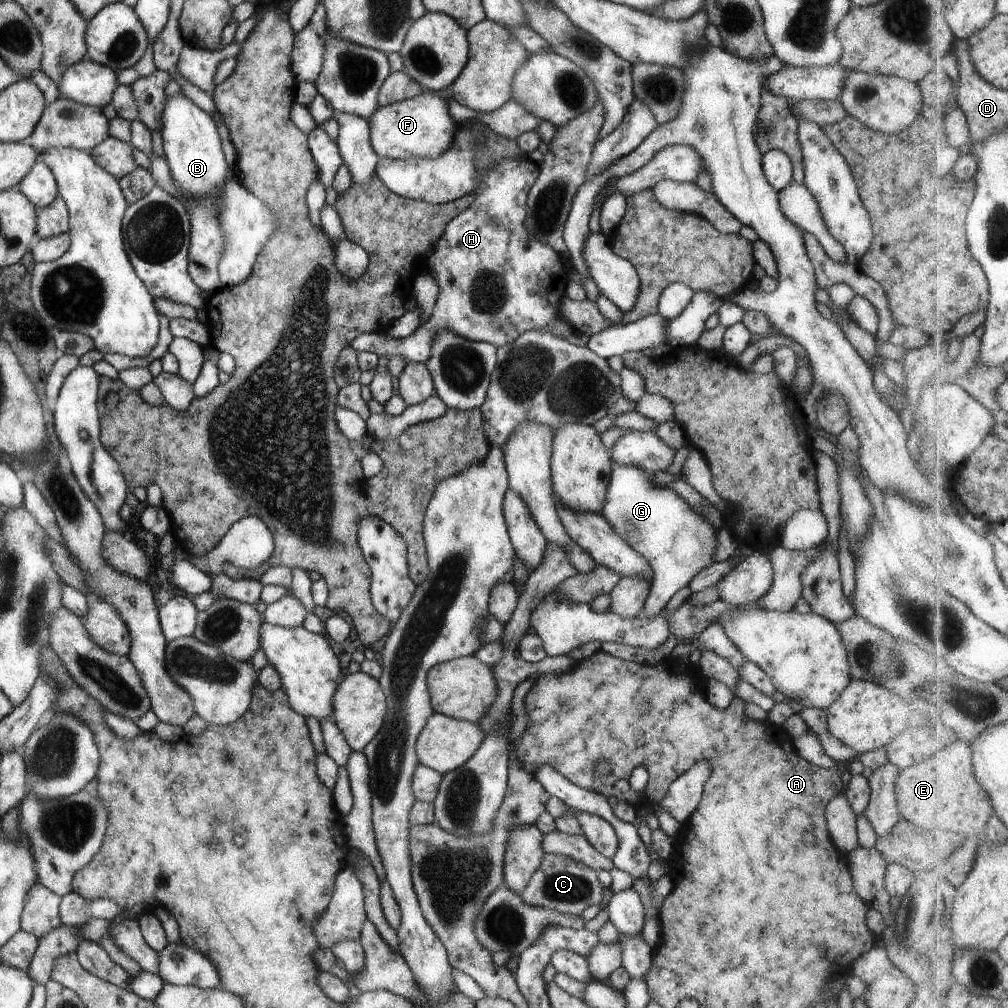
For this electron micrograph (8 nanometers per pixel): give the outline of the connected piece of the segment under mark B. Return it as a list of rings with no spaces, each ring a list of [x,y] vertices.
[[[182,93],[165,96],[160,114],[160,133],[165,156],[172,178],[188,198],[184,207],[190,219],[190,244],[187,256],[188,276],[195,286],[212,295],[221,288],[217,264],[220,258],[222,237],[214,214],[216,190],[225,179],[235,180],[233,167],[227,166],[221,151],[221,142],[212,116],[199,109]]]

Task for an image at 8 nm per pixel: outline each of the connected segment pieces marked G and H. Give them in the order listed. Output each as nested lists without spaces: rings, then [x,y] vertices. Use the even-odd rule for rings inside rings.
[[[612,462],[606,500],[599,512],[615,533],[639,552],[653,570],[648,596],[638,614],[646,620],[655,619],[673,593],[713,562],[716,544],[715,529],[698,516],[697,510],[681,501],[671,488],[652,486],[650,476],[637,468],[628,465],[619,467]]]
[[[477,120],[459,123],[453,145],[435,159],[387,159],[379,157],[374,172],[383,185],[394,194],[424,203],[445,203],[459,199],[466,193],[475,194],[473,203],[446,226],[432,251],[426,258],[425,267],[432,272],[437,282],[438,294],[431,315],[407,338],[391,338],[386,332],[359,334],[350,344],[357,353],[371,352],[376,357],[389,360],[403,358],[405,363],[425,363],[431,355],[433,340],[440,331],[450,331],[453,335],[472,342],[485,342],[495,348],[510,344],[517,336],[530,329],[546,329],[566,342],[584,347],[586,335],[573,331],[559,316],[556,310],[559,300],[565,296],[564,287],[568,280],[568,270],[563,266],[562,256],[551,248],[529,239],[523,227],[526,214],[526,199],[538,176],[537,164],[528,158],[504,159],[485,177],[477,177],[474,170],[474,142],[482,139],[476,130],[485,127]]]

